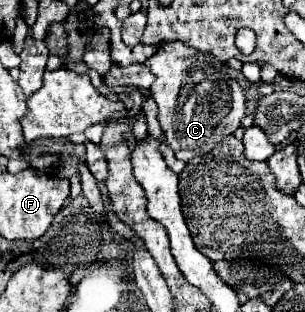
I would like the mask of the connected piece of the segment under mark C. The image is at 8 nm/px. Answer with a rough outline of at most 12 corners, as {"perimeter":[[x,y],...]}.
{"perimeter":[[155,44],[145,66],[167,144],[183,162],[247,116],[231,68]]}

